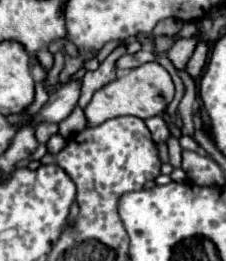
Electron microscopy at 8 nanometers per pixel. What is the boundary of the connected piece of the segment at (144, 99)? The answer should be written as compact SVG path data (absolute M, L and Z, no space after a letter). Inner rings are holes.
M148 62L148 64L142 64L142 66L126 72L124 76L106 84L104 88L100 88L94 94L92 102L84 108L84 112L88 118L88 126L96 126L96 124L102 124L104 120L110 120L116 116L126 116L126 114L146 120L150 116L162 114L166 110L168 102L172 100L172 96L174 96L174 84L172 84L170 74L158 62ZM158 94L164 98L162 102L154 100L154 96L158 96Z

